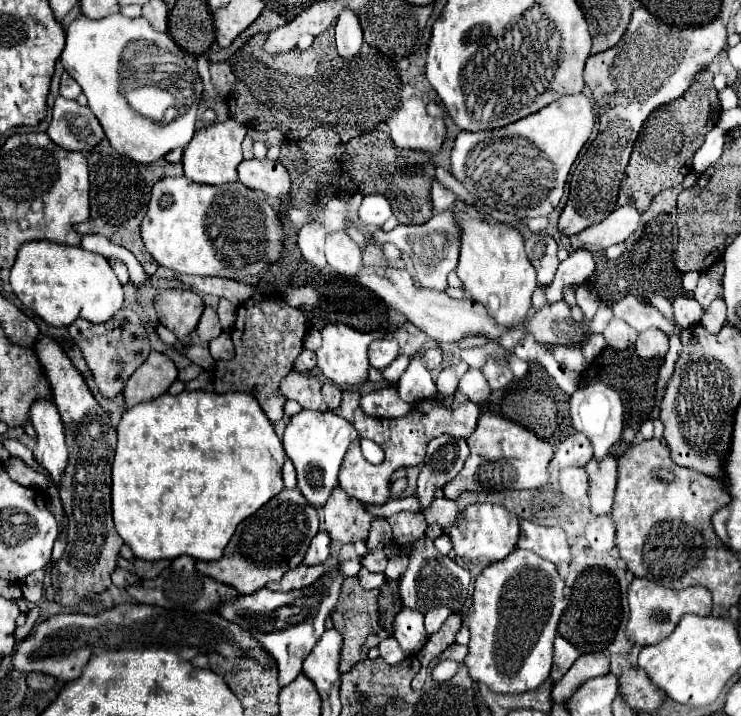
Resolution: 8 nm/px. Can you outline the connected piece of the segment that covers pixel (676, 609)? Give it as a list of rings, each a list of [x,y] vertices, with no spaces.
[[[635,577],[629,583],[629,623],[627,623],[627,637],[639,645],[655,645],[669,637],[677,627],[679,619],[687,613],[695,615],[709,615],[711,613],[711,593],[705,587],[687,587],[687,589],[665,589],[657,583],[651,583],[643,577]]]

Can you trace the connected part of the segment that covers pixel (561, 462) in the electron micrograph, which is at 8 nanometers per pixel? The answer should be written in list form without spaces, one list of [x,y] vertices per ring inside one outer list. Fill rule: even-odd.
[[[575,433],[561,441],[551,459],[551,469],[559,471],[565,467],[585,467],[585,463],[593,457],[591,441],[583,433]]]

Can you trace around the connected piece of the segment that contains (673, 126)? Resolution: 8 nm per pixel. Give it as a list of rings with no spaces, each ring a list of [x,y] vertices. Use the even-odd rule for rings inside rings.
[[[701,71],[685,95],[681,95],[675,103],[653,111],[643,125],[643,131],[635,141],[629,165],[625,169],[625,177],[621,181],[617,205],[633,205],[639,213],[643,213],[651,199],[663,189],[683,183],[685,175],[691,171],[691,159],[695,151],[703,145],[705,135],[715,127],[719,113],[721,107],[717,89],[713,85],[713,73]]]

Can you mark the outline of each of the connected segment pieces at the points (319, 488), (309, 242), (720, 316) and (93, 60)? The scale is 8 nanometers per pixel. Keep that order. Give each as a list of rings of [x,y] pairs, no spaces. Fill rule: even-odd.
[[[301,411],[299,415],[291,417],[283,435],[283,447],[287,451],[287,457],[295,463],[297,487],[311,505],[325,505],[331,491],[337,487],[337,473],[347,453],[347,447],[351,445],[351,439],[355,439],[355,429],[351,427],[351,423],[335,413]]]
[[[307,223],[305,227],[301,227],[299,231],[299,249],[303,253],[303,257],[313,263],[317,269],[323,269],[327,265],[325,261],[325,227],[319,223]]]
[[[715,299],[701,315],[699,325],[703,325],[709,333],[719,333],[725,325],[725,303],[723,299]]]
[[[115,13],[99,21],[91,21],[85,15],[77,15],[75,21],[67,27],[61,63],[65,71],[83,87],[83,93],[89,99],[89,109],[103,125],[105,135],[115,147],[115,151],[119,151],[119,155],[125,155],[137,163],[153,163],[165,157],[171,149],[189,145],[189,141],[195,135],[197,109],[187,109],[185,115],[173,119],[171,123],[155,123],[131,109],[131,105],[127,103],[121,91],[119,61],[121,61],[123,49],[131,41],[141,39],[141,27],[149,27],[149,23],[141,17],[129,19],[121,13]]]

